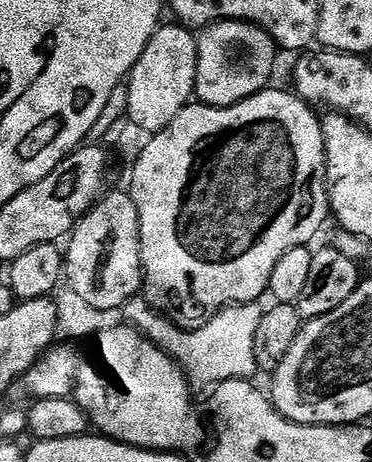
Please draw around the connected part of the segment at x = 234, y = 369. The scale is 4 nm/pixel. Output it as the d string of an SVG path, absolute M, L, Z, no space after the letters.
M142 294L132 297L120 311L121 319L129 327L147 336L178 363L195 389L210 390L229 380L250 380L258 372L256 329L260 326L264 311L261 303L232 304L228 308L221 308L211 320L189 330L173 324L167 316L153 308Z

